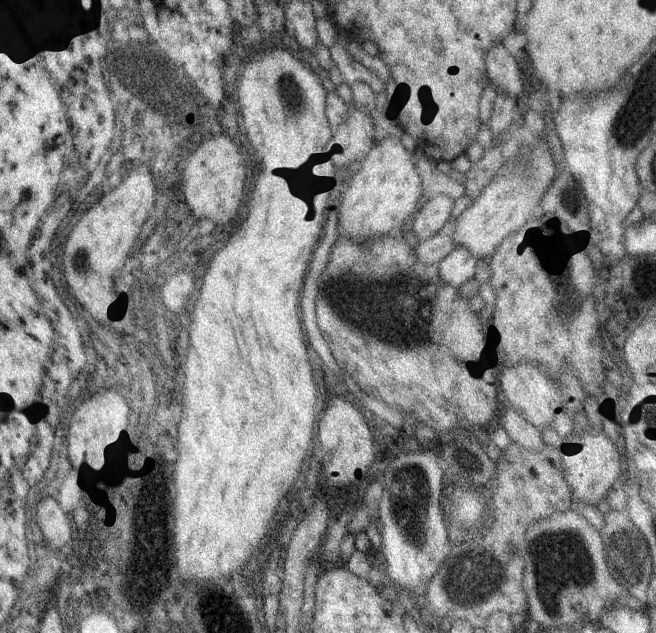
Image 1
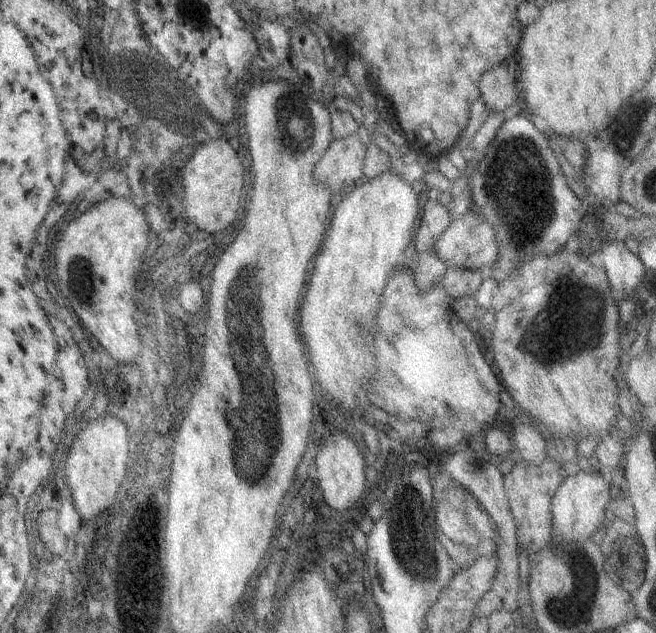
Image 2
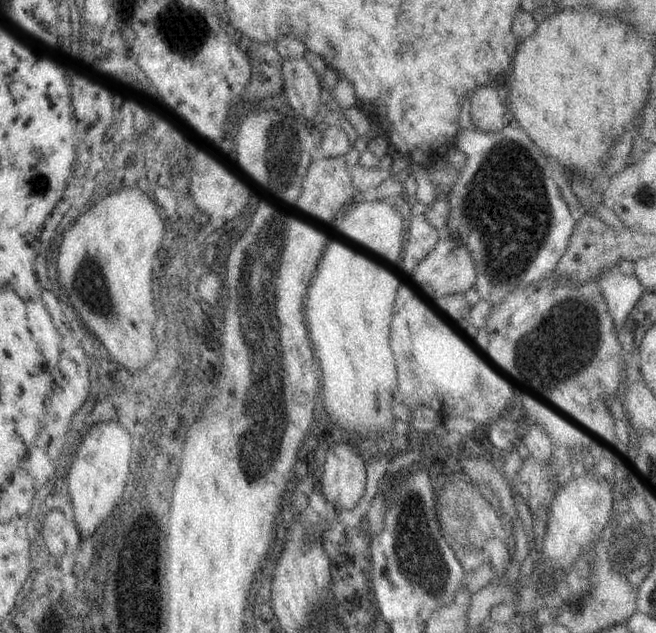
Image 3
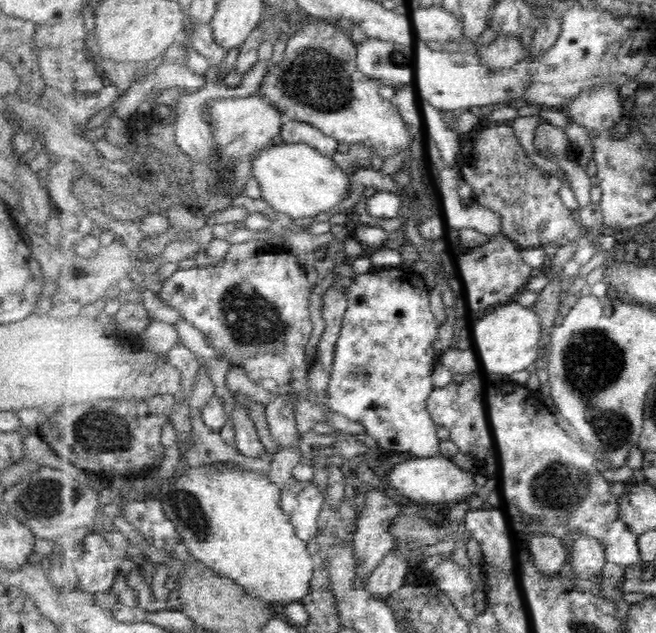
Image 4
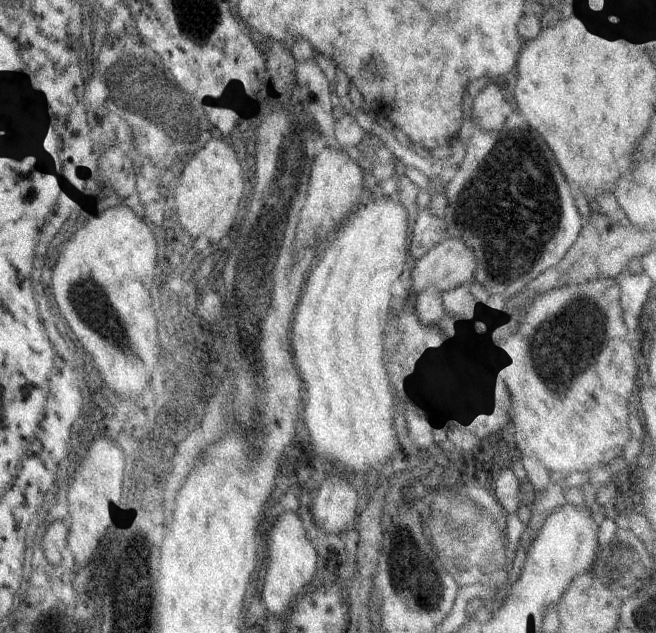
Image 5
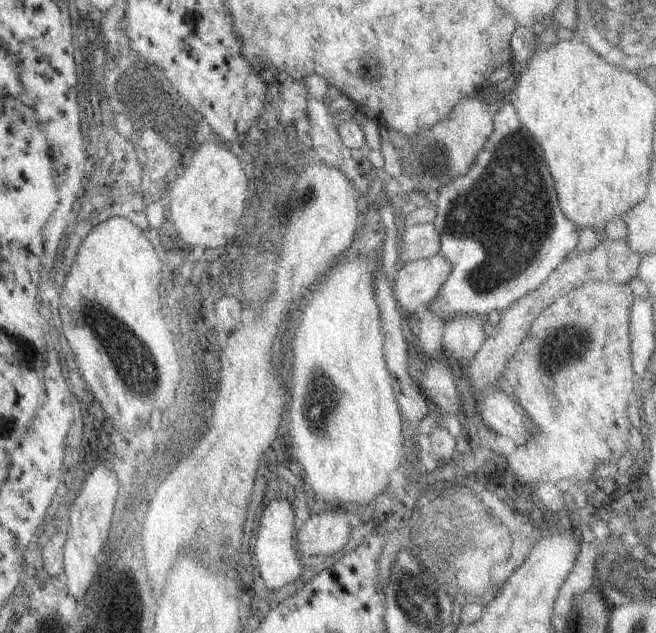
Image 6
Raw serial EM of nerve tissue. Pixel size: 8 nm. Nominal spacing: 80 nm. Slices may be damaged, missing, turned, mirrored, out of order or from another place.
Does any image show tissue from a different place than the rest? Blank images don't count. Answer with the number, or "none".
4

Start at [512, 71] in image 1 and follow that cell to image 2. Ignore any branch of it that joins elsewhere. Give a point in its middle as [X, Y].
[498, 92]

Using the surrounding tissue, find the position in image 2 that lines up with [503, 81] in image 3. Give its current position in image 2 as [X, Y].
[509, 72]

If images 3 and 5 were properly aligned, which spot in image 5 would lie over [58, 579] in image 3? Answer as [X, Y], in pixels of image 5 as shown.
[56, 582]

